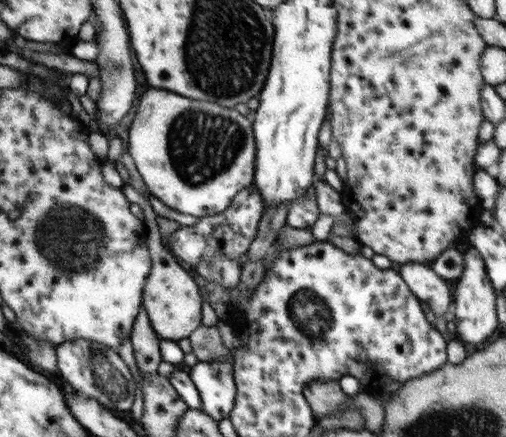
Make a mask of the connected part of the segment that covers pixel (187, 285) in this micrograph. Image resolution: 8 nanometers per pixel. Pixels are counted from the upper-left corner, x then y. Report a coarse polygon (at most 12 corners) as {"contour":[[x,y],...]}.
{"contour":[[149,200],[144,213],[152,268],[142,302],[154,332],[178,342],[201,326],[202,297],[159,232]]}

